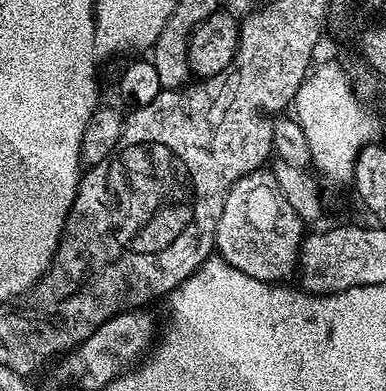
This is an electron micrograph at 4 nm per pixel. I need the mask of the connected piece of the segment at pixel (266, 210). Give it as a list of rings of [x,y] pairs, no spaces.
[[[268,169],[252,171],[246,177],[239,179],[230,189],[226,197],[226,205],[222,209],[222,217],[218,217],[215,250],[219,258],[225,259],[234,269],[246,273],[263,283],[279,284],[297,274],[300,262],[300,247],[304,244],[306,228],[300,220],[301,212],[284,196],[281,180],[276,179]]]

